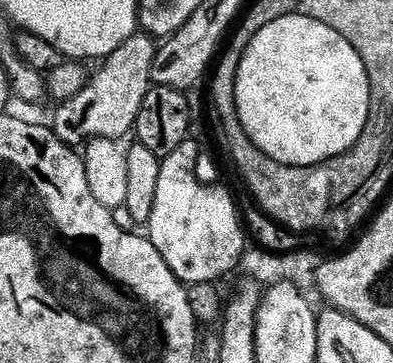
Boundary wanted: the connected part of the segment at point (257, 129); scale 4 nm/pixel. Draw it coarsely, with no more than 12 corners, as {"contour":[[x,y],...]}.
{"contour":[[306,17],[253,36],[231,96],[295,167],[363,135],[367,71]]}

